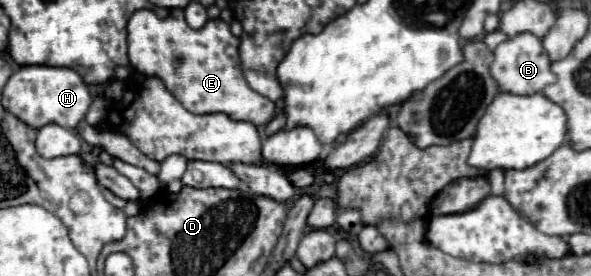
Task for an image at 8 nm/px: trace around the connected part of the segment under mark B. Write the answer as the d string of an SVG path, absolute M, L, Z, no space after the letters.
M524 32L498 44L498 48L494 50L492 78L496 78L502 92L508 90L510 94L536 94L544 90L544 86L556 82L556 74L550 70L550 64L552 62L542 46L542 40L530 32Z

